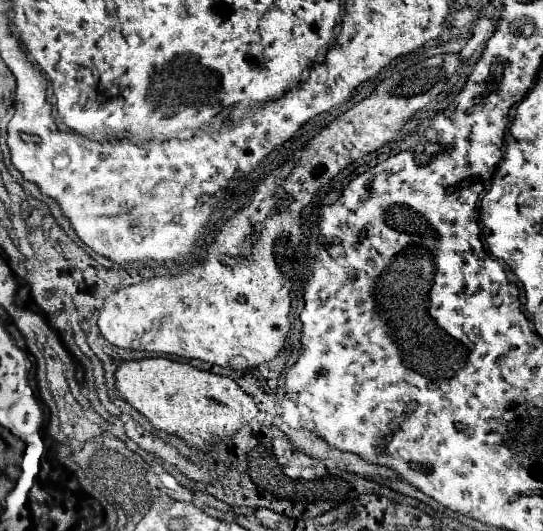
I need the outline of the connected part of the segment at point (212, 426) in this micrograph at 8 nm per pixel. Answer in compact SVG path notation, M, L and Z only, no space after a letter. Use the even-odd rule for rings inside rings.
M169 358L129 360L115 372L119 394L137 408L149 422L165 432L177 434L187 442L187 436L197 436L207 444L223 442L249 424L257 416L257 406L231 378L199 370L187 362Z

